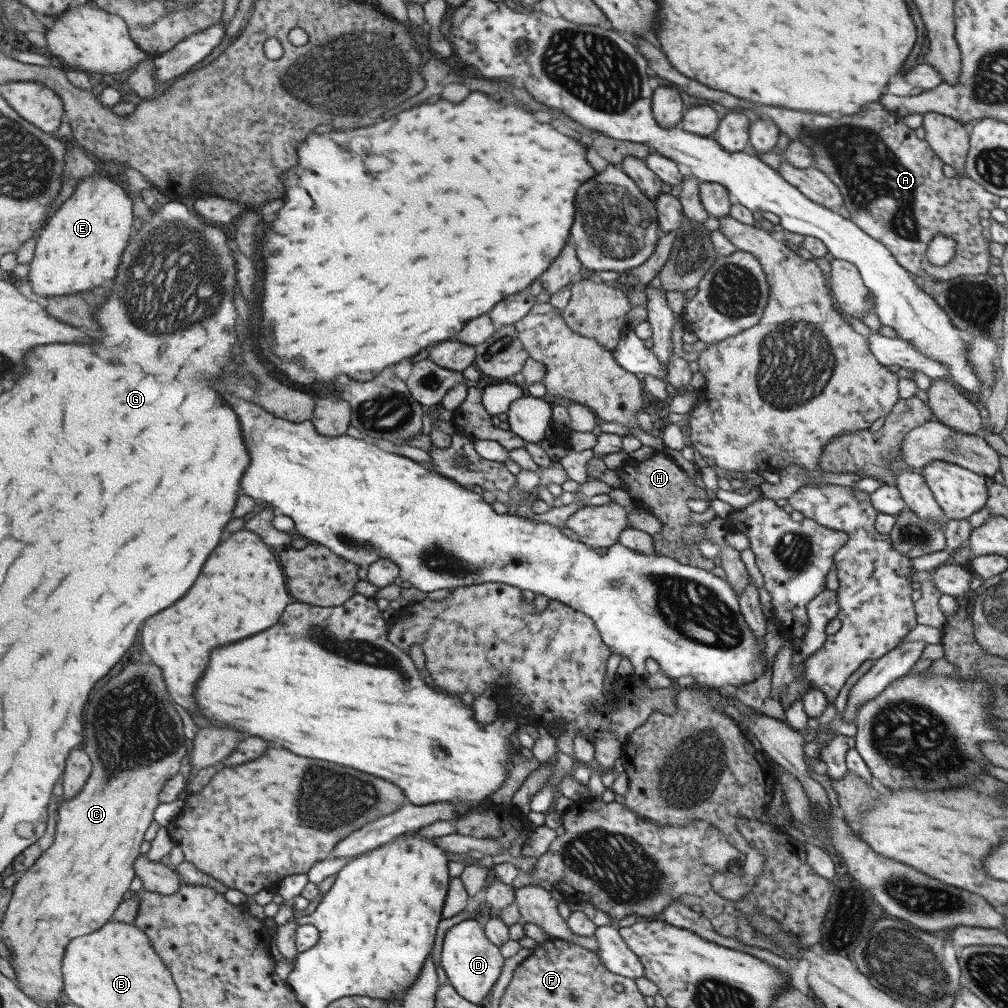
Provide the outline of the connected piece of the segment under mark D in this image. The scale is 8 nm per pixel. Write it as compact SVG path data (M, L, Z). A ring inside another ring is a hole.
M464 919L453 925L444 936L441 965L456 992L471 1003L486 1004L503 972L505 958L502 949L487 936L486 928L475 919Z

